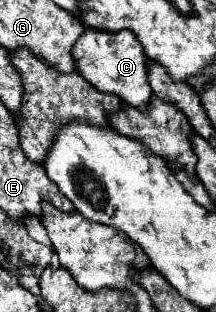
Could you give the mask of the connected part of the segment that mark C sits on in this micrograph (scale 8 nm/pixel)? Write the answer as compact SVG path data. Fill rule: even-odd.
M87 28L85 34L77 40L73 48L73 56L77 62L77 70L89 84L93 84L99 92L115 94L123 102L133 108L147 110L153 90L147 82L147 56L141 42L131 34L131 30L121 30L117 34L109 34L103 30Z

